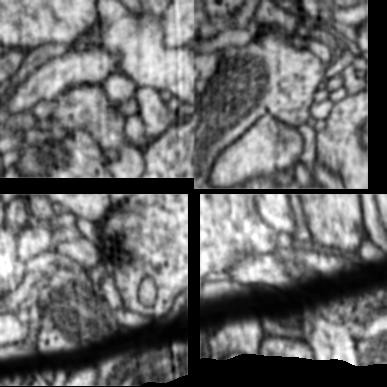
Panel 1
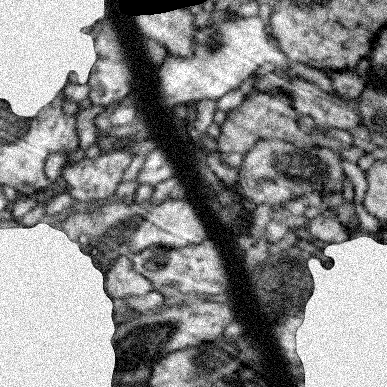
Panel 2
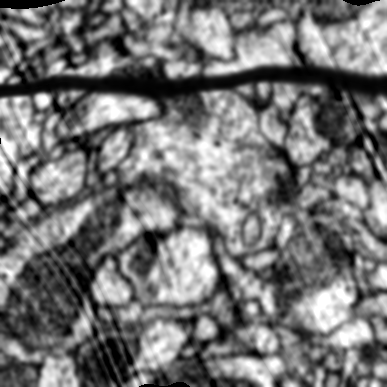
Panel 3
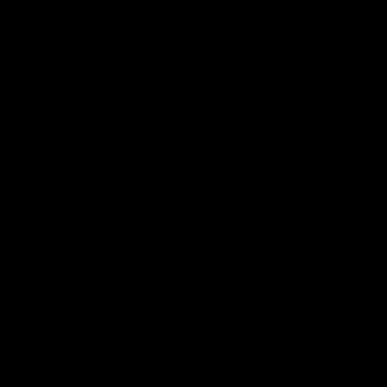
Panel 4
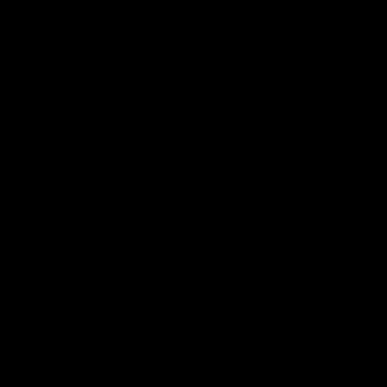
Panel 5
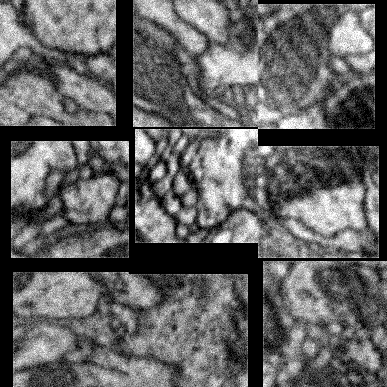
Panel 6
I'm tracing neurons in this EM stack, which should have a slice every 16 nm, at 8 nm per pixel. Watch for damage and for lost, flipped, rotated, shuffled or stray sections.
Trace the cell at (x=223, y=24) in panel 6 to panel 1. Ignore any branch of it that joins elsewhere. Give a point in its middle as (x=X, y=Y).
(x=191, y=14)

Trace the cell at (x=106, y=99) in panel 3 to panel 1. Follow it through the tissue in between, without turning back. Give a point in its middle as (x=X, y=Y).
(x=265, y=145)

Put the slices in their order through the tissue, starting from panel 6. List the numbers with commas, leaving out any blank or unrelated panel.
6, 2, 3, 1

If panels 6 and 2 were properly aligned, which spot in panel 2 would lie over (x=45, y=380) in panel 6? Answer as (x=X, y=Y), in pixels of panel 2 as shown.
(x=210, y=356)

